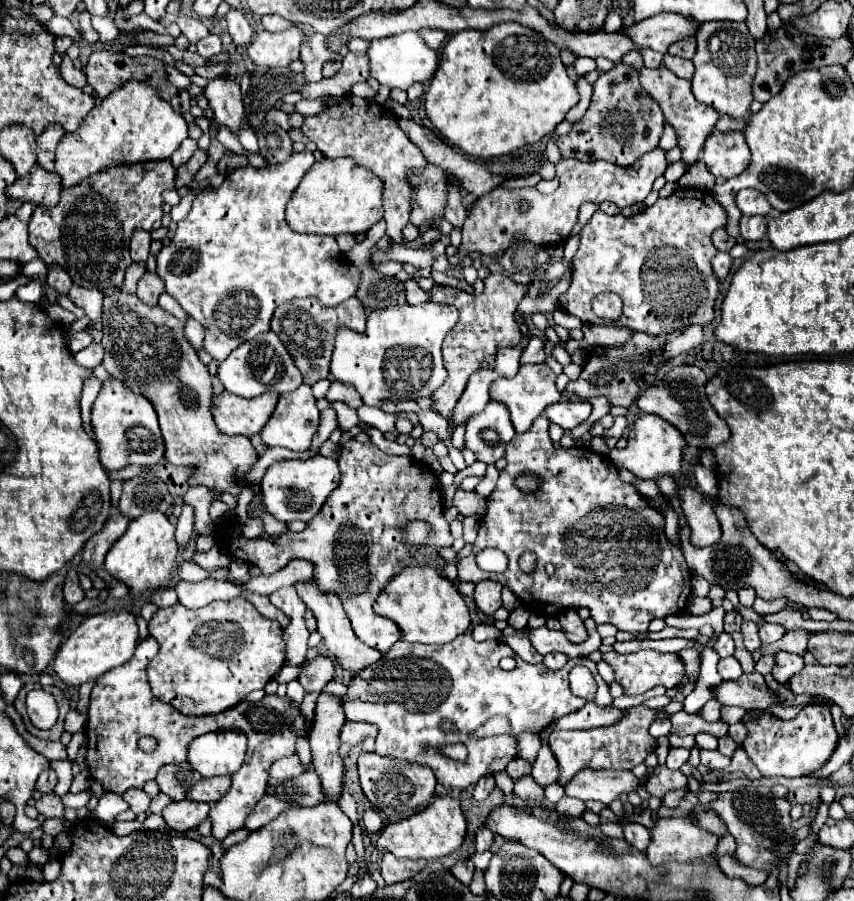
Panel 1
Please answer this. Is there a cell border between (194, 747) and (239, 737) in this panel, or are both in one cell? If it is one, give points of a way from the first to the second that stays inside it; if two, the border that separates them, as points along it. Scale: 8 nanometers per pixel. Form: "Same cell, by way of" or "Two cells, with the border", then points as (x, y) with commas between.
Same cell, by way of (202, 747)

